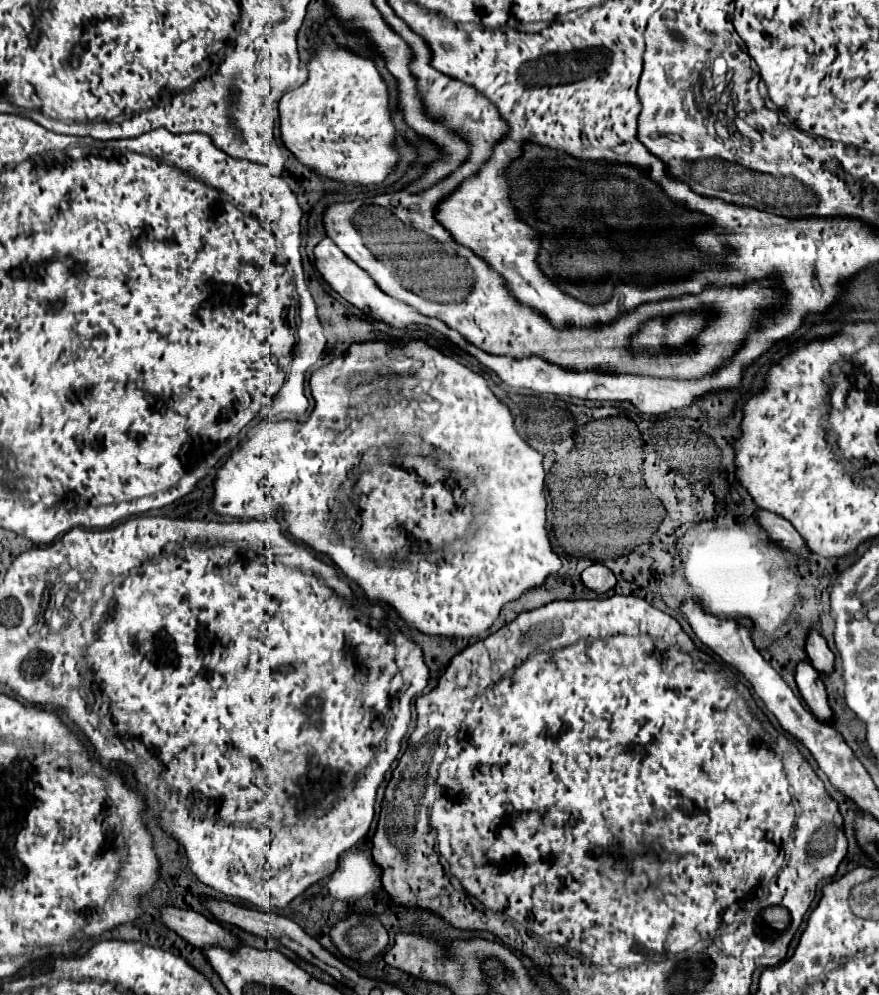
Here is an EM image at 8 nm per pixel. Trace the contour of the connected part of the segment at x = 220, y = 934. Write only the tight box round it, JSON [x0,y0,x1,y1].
[158,906,240,948]

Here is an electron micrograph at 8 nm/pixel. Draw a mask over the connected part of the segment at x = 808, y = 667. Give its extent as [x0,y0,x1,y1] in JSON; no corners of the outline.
[796,660,832,722]

